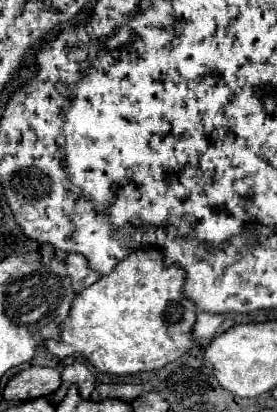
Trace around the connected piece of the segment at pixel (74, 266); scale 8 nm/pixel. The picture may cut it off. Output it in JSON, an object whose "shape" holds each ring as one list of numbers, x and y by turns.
{"shape":[[69,253,67,259,65,259,65,265,67,265,67,275,69,275,71,283,73,283,75,293,79,293,85,287,93,285,101,277,97,271,89,269,87,267,87,259,81,257,81,255,77,255,77,253]]}

